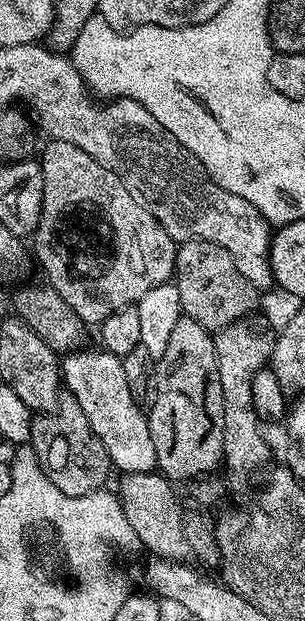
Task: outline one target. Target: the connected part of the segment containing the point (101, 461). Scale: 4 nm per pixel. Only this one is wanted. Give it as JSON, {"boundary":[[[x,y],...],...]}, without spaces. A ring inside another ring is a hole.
{"boundary":[[[72,396],[62,397],[52,414],[38,414],[34,417],[31,428],[31,447],[38,464],[47,479],[59,488],[60,492],[83,496],[92,490],[102,489],[109,478],[111,463],[107,456],[107,448],[95,436],[91,424],[87,424],[87,416],[83,416],[83,408],[79,408]]]}

